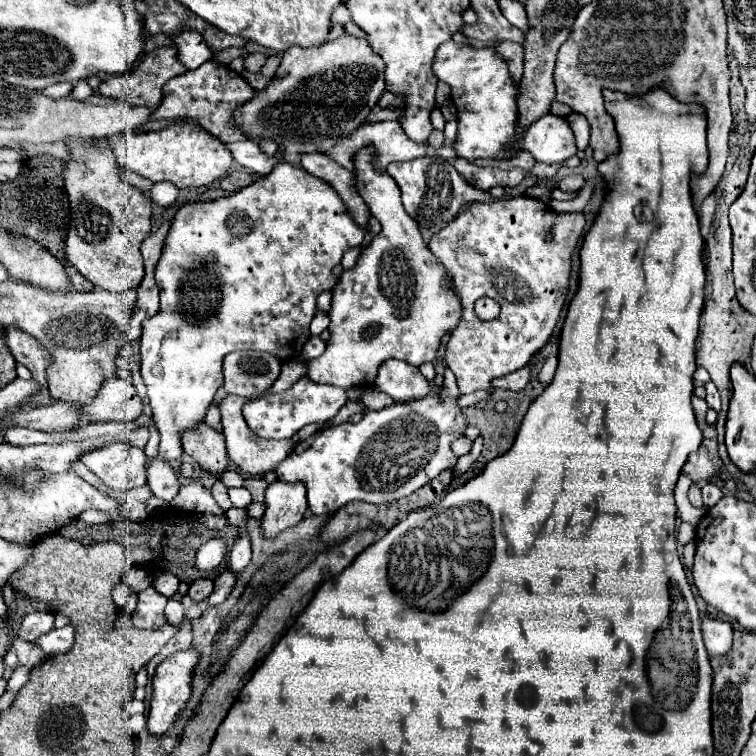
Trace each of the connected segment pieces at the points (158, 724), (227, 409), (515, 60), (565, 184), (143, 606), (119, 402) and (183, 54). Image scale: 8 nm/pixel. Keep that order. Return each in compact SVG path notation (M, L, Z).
M186 650L166 658L154 674L154 696L150 702L148 732L160 736L170 730L174 718L190 698L190 674L196 666L198 652Z
M228 394L222 402L220 402L220 414L222 414L222 434L226 438L226 450L228 450L228 458L230 462L234 462L242 472L246 474L266 474L268 470L274 470L294 448L292 440L262 440L258 436L254 436L250 432L250 428L244 422L242 416L242 406L248 400L244 400L242 396L232 396Z
M500 42L496 46L496 52L506 60L512 78L518 82L522 78L522 66L524 66L524 46L516 42Z
M572 174L572 176L566 176L562 182L560 182L560 190L562 192L576 192L580 190L584 184L584 178L578 176L578 174Z
M146 588L138 594L138 606L132 614L132 624L140 630L148 628L162 628L168 624L164 616L164 606L166 598L162 598L154 588Z
M132 378L106 380L96 394L96 400L82 406L84 416L80 418L80 424L74 424L72 428L50 428L46 432L70 432L92 422L134 422L142 414L142 400L136 396Z
M180 32L176 36L172 36L176 48L178 48L178 58L180 62L188 68L194 70L198 68L202 62L206 62L208 58L212 58L212 52L208 50L208 46L204 44L204 38L198 32Z

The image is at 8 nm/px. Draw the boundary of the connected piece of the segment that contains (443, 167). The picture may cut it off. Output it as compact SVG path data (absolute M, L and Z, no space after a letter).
M428 152L422 158L414 158L408 162L392 162L388 164L386 172L396 180L396 184L402 190L402 204L406 208L406 212L416 218L418 222L430 226L434 222L450 222L458 210L470 202L498 202L496 198L488 196L486 192L478 192L476 188L470 188L468 182L464 182L464 178L454 170L454 166L440 158L434 156L434 152Z

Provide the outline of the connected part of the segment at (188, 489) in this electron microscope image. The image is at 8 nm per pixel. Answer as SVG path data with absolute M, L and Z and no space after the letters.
M192 478L188 484L180 487L177 496L172 500L170 505L172 508L183 512L224 516L224 512L214 502L210 490L206 490L202 486L202 482L196 480L196 478Z

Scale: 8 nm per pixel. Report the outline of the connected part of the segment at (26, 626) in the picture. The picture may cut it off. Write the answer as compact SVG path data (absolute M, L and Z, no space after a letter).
M30 612L24 616L18 636L26 642L36 642L40 636L48 634L54 628L52 612Z

